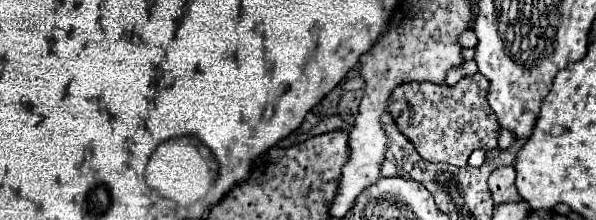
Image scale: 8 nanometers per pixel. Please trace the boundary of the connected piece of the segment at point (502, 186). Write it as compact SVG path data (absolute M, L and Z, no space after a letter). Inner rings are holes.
M505 166L505 168L497 168L491 176L489 176L489 184L491 184L491 192L493 192L493 200L495 204L509 204L509 202L521 202L521 196L515 188L515 168L513 166Z

